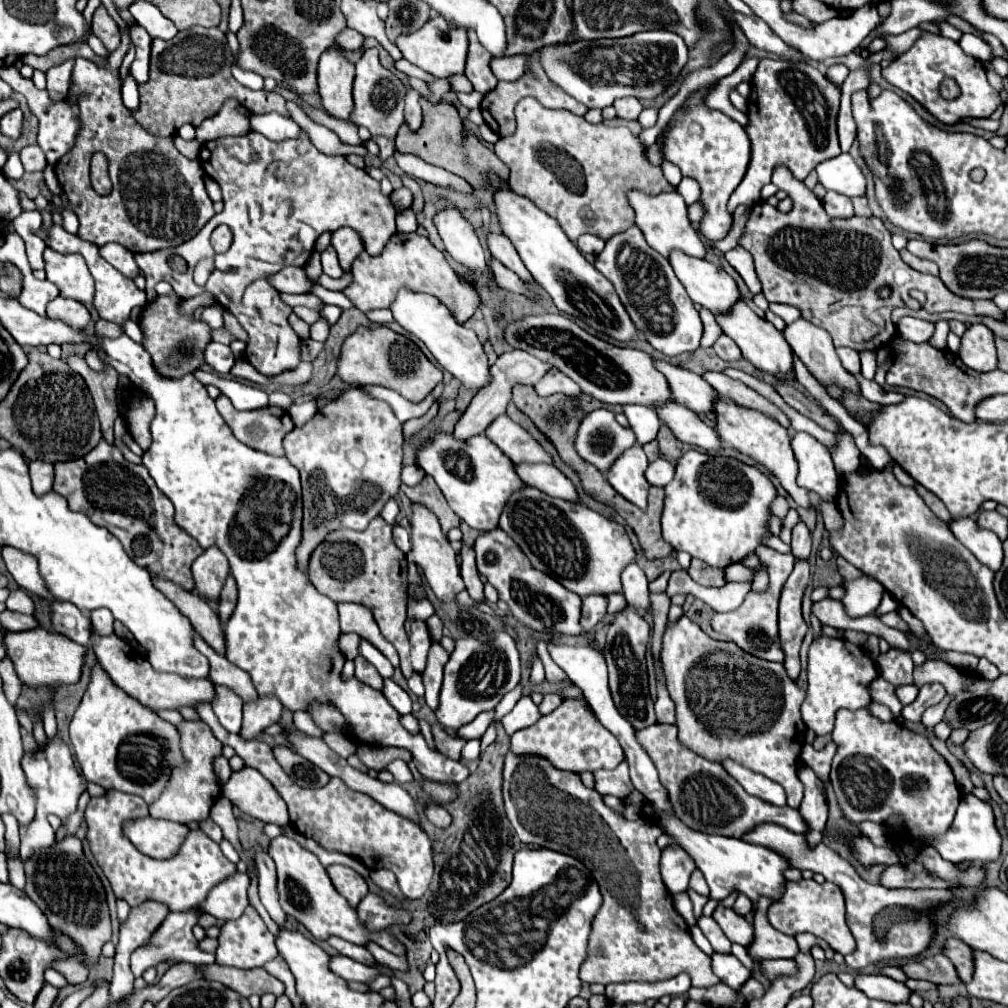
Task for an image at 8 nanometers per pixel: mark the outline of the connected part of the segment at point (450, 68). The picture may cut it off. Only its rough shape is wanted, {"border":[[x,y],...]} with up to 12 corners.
{"border":[[443,16],[395,40],[435,78],[465,70],[467,32]]}

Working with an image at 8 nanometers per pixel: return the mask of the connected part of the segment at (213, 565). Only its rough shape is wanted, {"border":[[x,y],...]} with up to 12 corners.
{"border":[[217,546],[193,562],[197,592],[219,598],[229,562]]}

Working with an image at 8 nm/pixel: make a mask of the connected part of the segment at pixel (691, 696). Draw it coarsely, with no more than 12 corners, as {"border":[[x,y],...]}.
{"border":[[667,622],[679,740],[785,788],[807,726],[783,664]]}

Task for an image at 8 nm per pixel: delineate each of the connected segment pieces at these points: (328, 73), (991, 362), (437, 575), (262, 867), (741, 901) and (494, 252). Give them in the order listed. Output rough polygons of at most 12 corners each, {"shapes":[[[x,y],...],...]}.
{"shapes":[[[339,48],[319,60],[321,106],[351,122],[355,66]],[[973,324],[961,336],[961,362],[979,372],[997,368],[993,332]],[[411,504],[409,556],[441,602],[463,590],[437,516]],[[257,844],[259,898],[269,916],[283,926],[275,862]],[[739,894],[733,910],[747,916],[753,910],[753,902],[745,894]],[[487,234],[487,248],[523,282],[535,284],[515,246],[503,234]]]}

